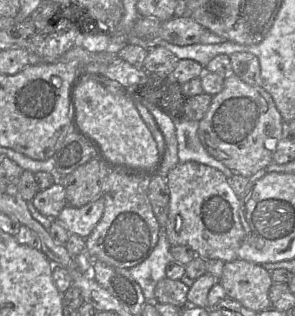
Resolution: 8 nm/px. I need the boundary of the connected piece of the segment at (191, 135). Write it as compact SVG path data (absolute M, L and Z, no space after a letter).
M184 118L175 122L179 162L192 161L207 165L219 170L230 179L234 173L213 158L202 145L198 137L198 125L199 121L186 120Z

